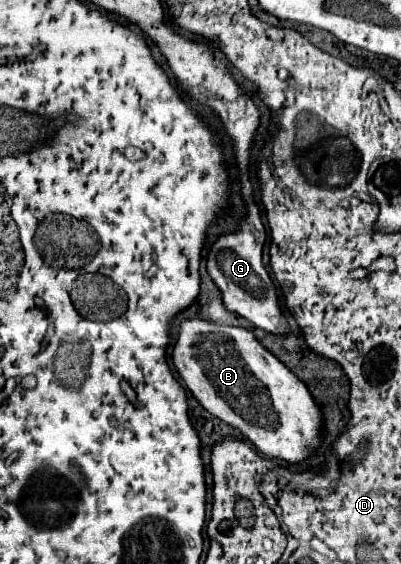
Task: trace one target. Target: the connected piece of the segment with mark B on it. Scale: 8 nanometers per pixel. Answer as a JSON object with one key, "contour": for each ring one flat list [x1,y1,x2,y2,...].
{"contour":[[184,318,180,322,178,340,172,346,172,362,194,398,210,414,238,428,268,458,280,458,296,464,306,460,312,448,318,448,322,414,314,404,306,384,300,382,270,350,266,350,250,330,222,326,204,318]]}

